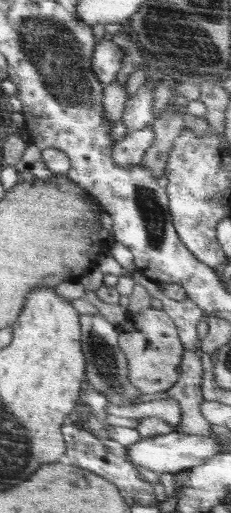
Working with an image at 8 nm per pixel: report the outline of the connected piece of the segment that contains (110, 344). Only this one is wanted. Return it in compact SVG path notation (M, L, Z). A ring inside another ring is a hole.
M82 314L80 321L81 348L88 361L86 378L88 378L90 387L94 387L98 392L103 392L102 394L106 396L106 406L109 403L119 407L130 406L150 399L131 385L130 365L123 350L118 348L120 334L114 330L114 326L110 322L106 322L100 314Z

